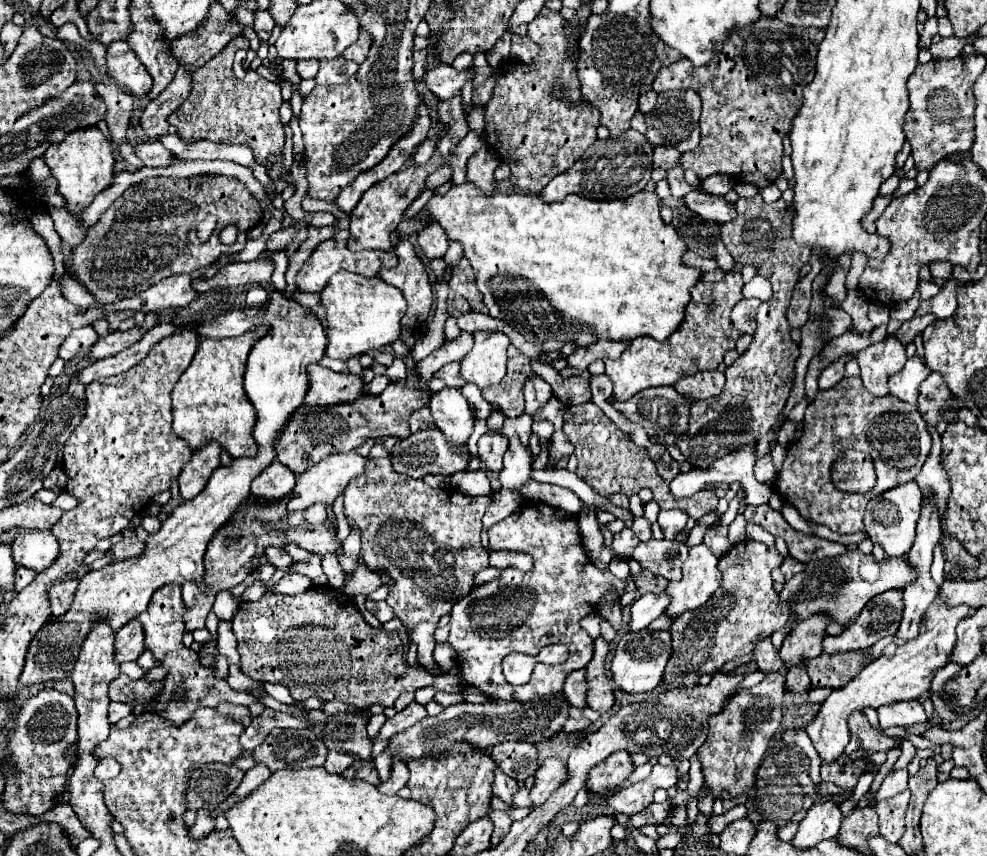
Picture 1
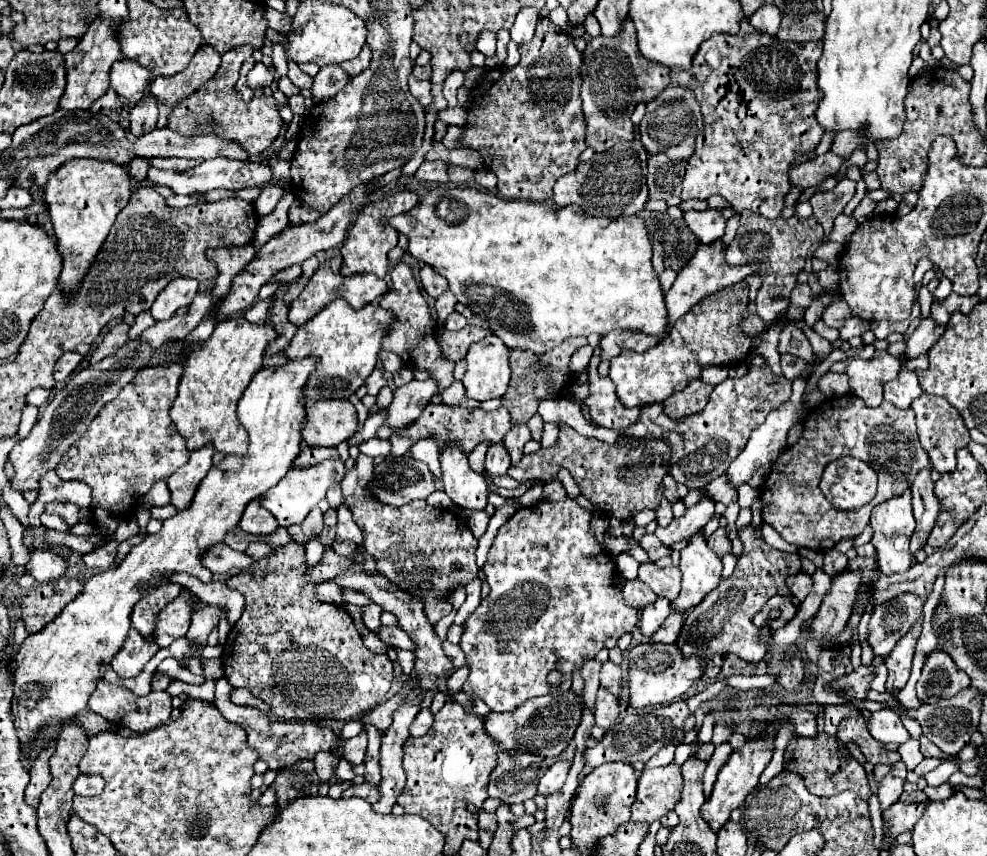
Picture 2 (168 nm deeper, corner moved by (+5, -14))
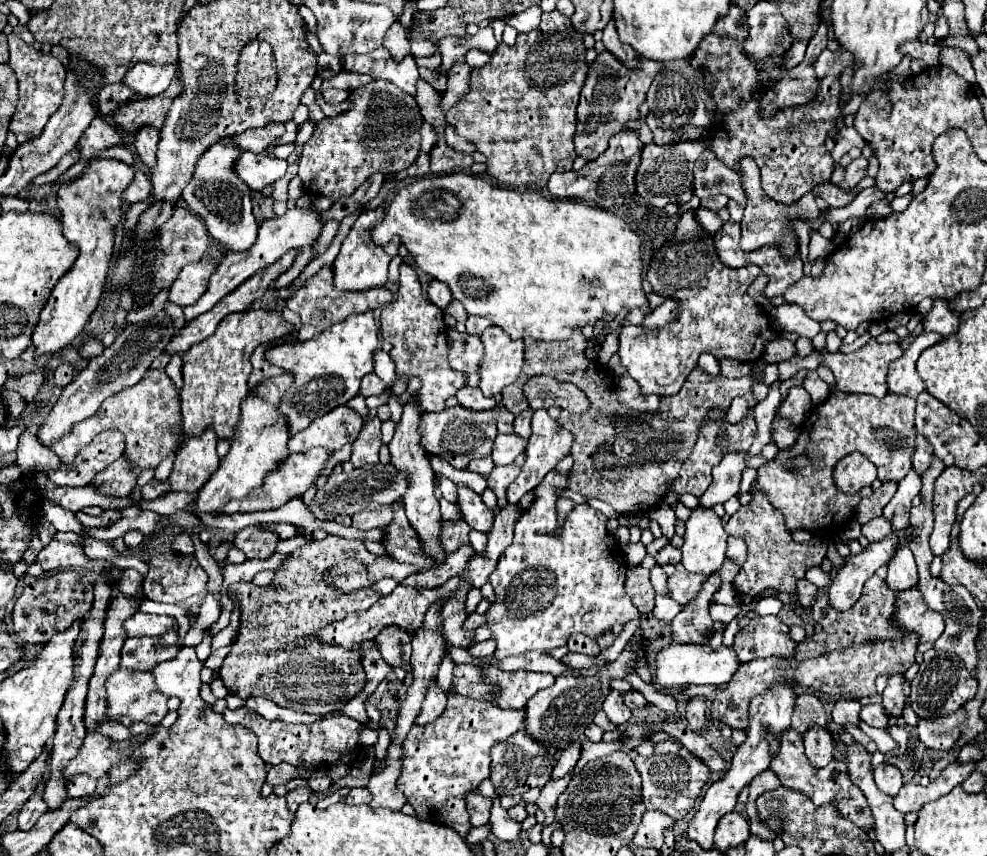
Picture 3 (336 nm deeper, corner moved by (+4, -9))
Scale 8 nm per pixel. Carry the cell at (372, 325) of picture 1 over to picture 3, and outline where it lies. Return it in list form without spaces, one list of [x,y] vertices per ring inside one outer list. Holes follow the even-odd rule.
[[[374,313],[346,317],[344,321],[322,331],[316,339],[298,341],[296,345],[278,345],[264,353],[264,359],[292,375],[294,383],[280,399],[280,413],[288,421],[290,437],[306,429],[314,419],[330,413],[332,409],[346,405],[360,391],[360,381],[374,369],[372,353],[378,347],[378,327]]]

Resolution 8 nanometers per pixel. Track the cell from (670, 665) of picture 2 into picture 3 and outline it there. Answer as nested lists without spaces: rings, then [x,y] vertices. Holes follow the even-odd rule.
[[[672,643],[658,655],[658,667],[656,667],[656,681],[660,689],[676,691],[684,689],[688,685],[726,685],[732,675],[736,673],[736,667],[740,667],[740,659],[734,651],[734,647],[720,645],[718,649],[712,649],[710,645],[678,645]]]

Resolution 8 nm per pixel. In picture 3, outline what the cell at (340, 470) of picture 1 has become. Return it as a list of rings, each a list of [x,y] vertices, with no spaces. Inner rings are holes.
[[[312,449],[308,453],[296,453],[296,455],[288,455],[288,461],[284,461],[284,465],[280,465],[280,469],[276,469],[276,473],[268,475],[268,481],[264,481],[264,485],[252,489],[252,493],[248,493],[248,497],[244,497],[242,501],[228,501],[228,505],[224,505],[224,509],[216,515],[232,515],[232,513],[250,513],[250,511],[268,511],[268,509],[276,509],[284,503],[288,503],[294,497],[302,497],[304,491],[316,481],[318,473],[324,467],[324,461],[328,459],[328,451],[324,449]]]

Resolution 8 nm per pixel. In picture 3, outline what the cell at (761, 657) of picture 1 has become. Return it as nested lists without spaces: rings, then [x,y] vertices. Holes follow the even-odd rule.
[[[814,727],[804,733],[804,753],[816,769],[822,769],[832,761],[832,749],[834,749],[834,743],[826,729]]]

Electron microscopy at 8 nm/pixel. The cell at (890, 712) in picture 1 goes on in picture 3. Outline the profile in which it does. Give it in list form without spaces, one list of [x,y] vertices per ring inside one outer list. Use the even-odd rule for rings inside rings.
[[[864,705],[860,711],[860,719],[866,721],[870,727],[878,727],[878,729],[886,729],[888,723],[888,715],[884,711],[882,705]]]

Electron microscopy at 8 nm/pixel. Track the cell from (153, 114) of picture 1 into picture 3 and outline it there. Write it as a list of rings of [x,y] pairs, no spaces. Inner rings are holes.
[[[138,171],[136,177],[134,177],[134,183],[124,191],[124,203],[132,205],[132,203],[140,203],[140,201],[146,201],[152,191],[152,185],[150,185],[150,179],[146,173]]]

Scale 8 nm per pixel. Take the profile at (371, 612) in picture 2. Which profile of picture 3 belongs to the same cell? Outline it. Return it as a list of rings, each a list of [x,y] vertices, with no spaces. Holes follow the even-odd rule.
[[[396,625],[386,627],[376,637],[376,643],[380,647],[384,661],[390,667],[402,667],[408,673],[410,673],[410,641],[412,637],[406,631],[402,633],[400,627]]]

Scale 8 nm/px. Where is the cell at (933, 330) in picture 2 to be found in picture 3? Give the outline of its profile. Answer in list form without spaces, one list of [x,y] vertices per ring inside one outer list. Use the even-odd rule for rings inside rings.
[[[936,299],[934,307],[922,319],[922,323],[924,323],[926,331],[936,331],[936,333],[942,333],[944,337],[948,337],[950,333],[956,333],[958,319],[960,319],[960,313],[952,313],[952,309],[948,309],[948,301]]]

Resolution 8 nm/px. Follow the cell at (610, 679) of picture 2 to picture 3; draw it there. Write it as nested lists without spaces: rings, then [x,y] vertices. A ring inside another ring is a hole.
[[[632,691],[632,693],[626,693],[624,695],[624,703],[630,707],[630,709],[642,709],[648,705],[648,701],[644,699],[644,695],[640,691]]]

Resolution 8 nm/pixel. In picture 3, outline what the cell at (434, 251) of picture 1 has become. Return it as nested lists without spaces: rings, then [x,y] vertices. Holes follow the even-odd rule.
[[[430,281],[428,297],[430,297],[430,301],[432,301],[436,307],[440,307],[440,309],[446,309],[446,307],[452,303],[452,293],[450,293],[450,289],[448,289],[444,283],[440,283],[440,281]]]

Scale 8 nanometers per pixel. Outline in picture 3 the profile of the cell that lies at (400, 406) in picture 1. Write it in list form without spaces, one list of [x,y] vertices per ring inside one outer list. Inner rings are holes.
[[[462,405],[448,407],[442,413],[422,415],[422,447],[438,445],[438,455],[446,459],[456,469],[466,469],[472,459],[482,459],[492,453],[492,443],[498,433],[512,433],[514,415],[506,407],[496,407],[492,411],[472,411]]]

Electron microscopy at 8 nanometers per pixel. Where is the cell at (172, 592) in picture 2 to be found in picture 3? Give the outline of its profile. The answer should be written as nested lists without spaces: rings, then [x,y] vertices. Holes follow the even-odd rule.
[[[124,569],[124,577],[120,577],[120,593],[124,595],[142,593],[142,575],[134,569]]]

